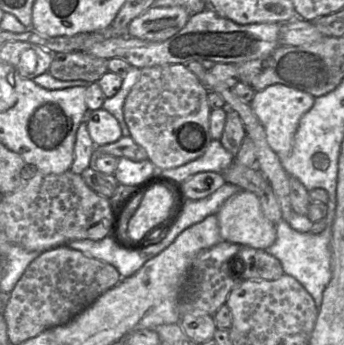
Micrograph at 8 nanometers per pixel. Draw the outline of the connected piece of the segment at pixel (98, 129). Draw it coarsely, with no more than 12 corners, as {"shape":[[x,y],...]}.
{"shape":[[103,108],[84,122],[96,146],[123,136],[117,119]]}

